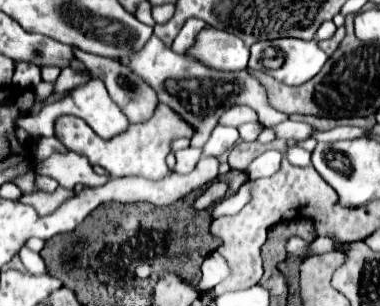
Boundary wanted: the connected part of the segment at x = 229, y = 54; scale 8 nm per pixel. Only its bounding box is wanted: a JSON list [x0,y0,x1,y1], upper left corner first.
[187,27,249,71]

